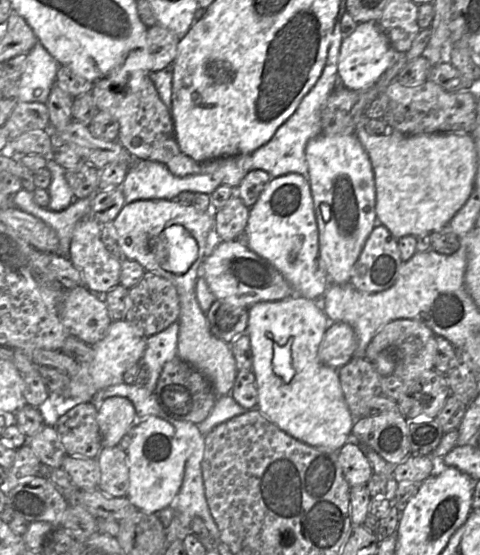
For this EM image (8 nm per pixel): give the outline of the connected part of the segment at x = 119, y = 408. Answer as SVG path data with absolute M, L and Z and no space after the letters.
M120 396L109 397L97 405L97 423L102 447L116 447L137 419L132 402Z

